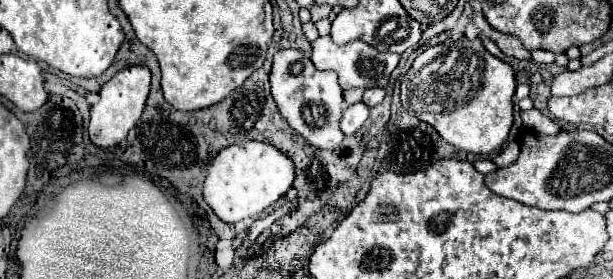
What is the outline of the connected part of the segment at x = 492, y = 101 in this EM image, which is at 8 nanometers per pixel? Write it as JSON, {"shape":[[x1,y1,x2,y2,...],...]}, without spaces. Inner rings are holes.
{"shape":[[462,37,428,47,414,59,400,81,400,101,408,113,432,125,438,135,456,149,490,155,508,139,514,121,514,89,514,69,490,55,478,37]]}

